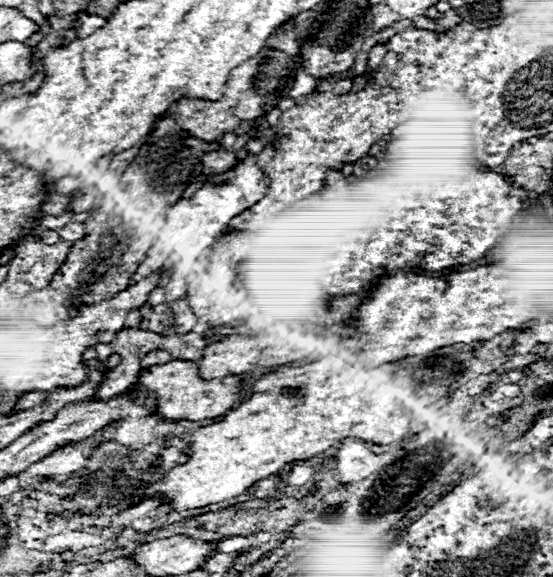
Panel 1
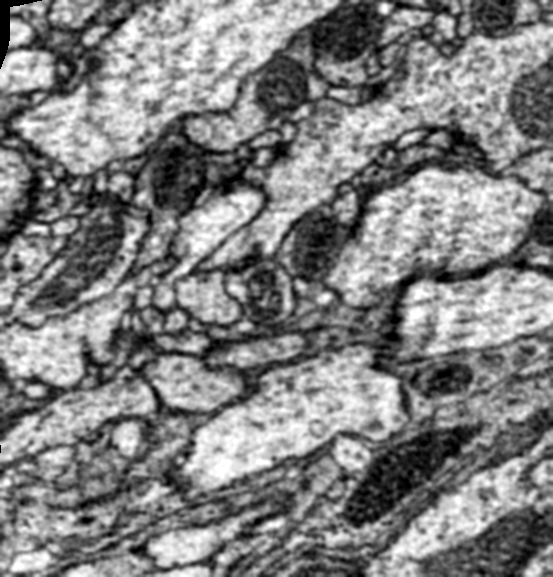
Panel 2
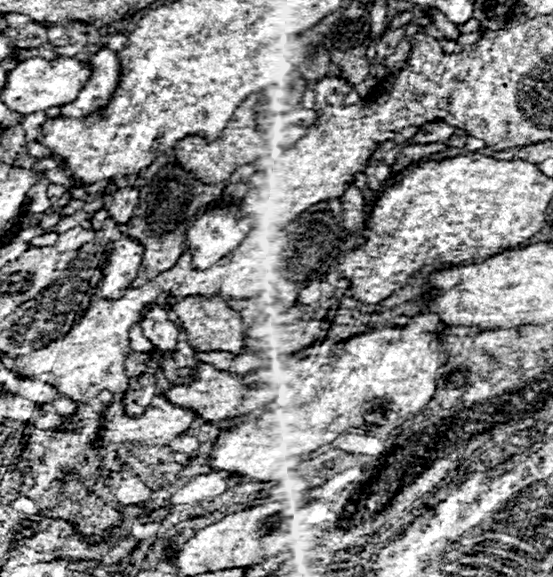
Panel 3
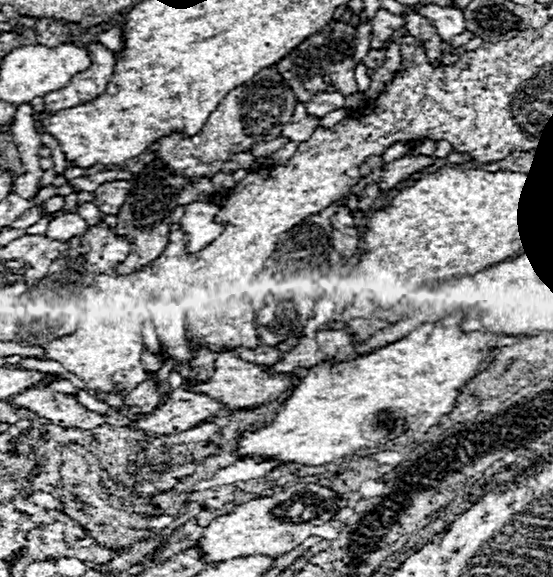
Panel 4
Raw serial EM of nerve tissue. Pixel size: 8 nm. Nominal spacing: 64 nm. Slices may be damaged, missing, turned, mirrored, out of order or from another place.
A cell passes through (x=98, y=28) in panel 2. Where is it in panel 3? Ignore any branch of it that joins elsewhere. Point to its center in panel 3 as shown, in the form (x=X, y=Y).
(x=103, y=62)

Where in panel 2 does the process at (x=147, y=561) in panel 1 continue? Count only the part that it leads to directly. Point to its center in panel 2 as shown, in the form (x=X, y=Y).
(x=176, y=548)

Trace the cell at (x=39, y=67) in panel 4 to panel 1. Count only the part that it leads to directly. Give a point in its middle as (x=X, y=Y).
(x=8, y=62)

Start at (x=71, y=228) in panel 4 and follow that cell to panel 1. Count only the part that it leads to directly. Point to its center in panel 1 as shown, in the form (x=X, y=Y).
(x=73, y=232)

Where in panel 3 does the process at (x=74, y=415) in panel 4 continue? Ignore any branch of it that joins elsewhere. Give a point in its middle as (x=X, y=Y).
(x=12, y=409)

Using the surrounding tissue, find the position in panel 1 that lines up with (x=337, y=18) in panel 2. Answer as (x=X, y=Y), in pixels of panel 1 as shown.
(x=328, y=12)

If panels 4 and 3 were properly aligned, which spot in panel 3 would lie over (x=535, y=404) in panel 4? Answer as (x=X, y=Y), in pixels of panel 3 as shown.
(x=523, y=392)

